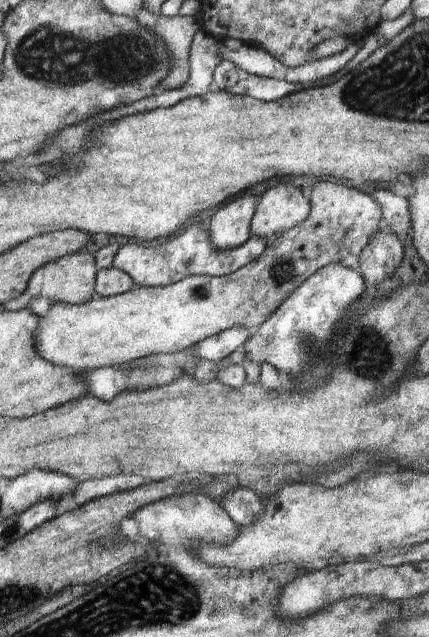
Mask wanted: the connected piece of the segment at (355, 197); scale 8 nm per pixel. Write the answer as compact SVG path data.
M317 182L308 190L310 213L301 224L293 226L269 242L259 258L252 260L237 272L222 277L193 275L179 282L158 287L139 287L120 295L110 297L94 296L85 304L70 305L55 302L51 310L39 317L37 352L51 364L69 366L76 370L95 370L101 367L115 367L143 357L157 354L173 354L185 351L205 338L224 330L239 326L255 331L270 317L284 300L291 296L305 280L317 270L329 264L343 264L345 268L356 269L359 256L367 242L379 232L382 210L371 195L335 182Z

